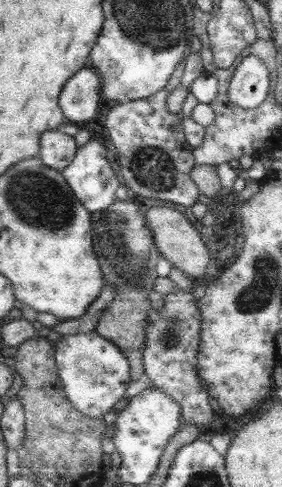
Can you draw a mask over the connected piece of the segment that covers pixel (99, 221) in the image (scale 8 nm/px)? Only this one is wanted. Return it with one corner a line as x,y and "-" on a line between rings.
133,199
115,200
105,210
90,212
93,224
93,247
106,284
114,284
115,296
96,322
95,332
110,340
127,359
130,380
137,380
143,372
142,348
144,324
151,315
147,293
157,277
167,277
173,264
159,256
147,228
142,208

